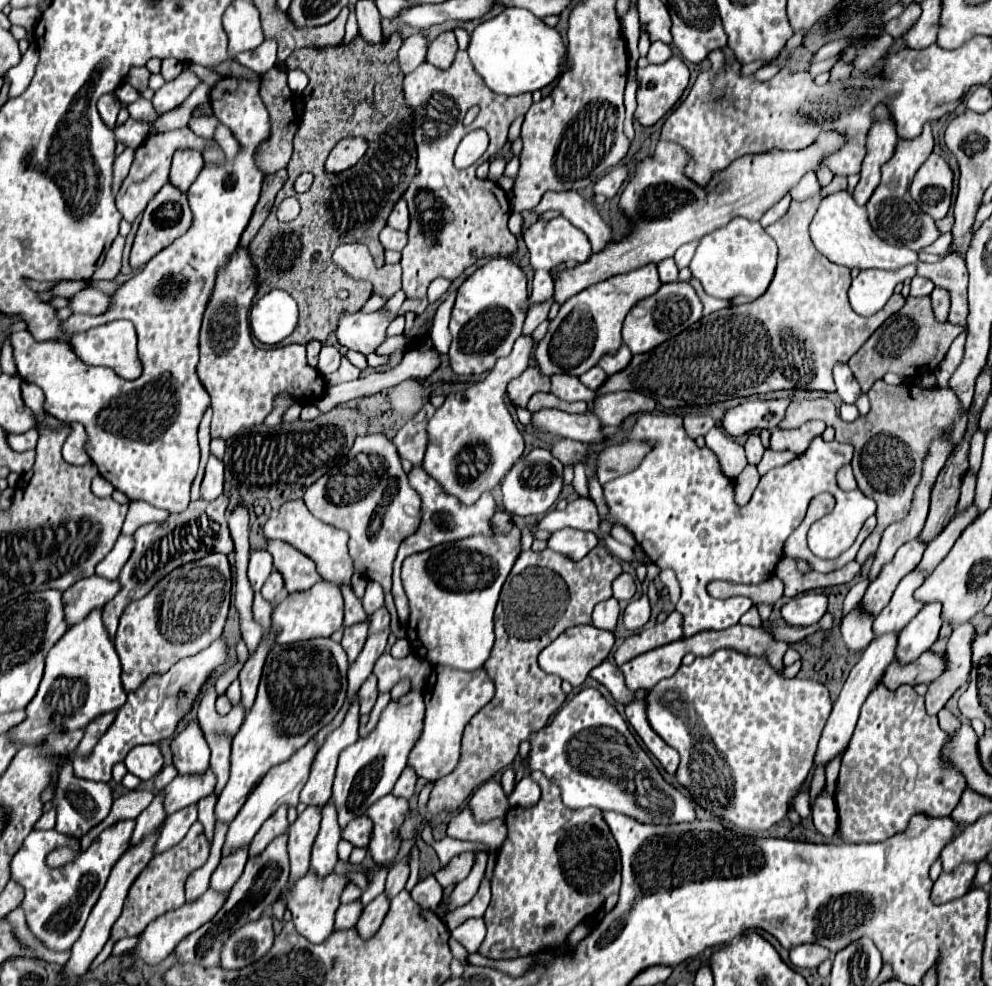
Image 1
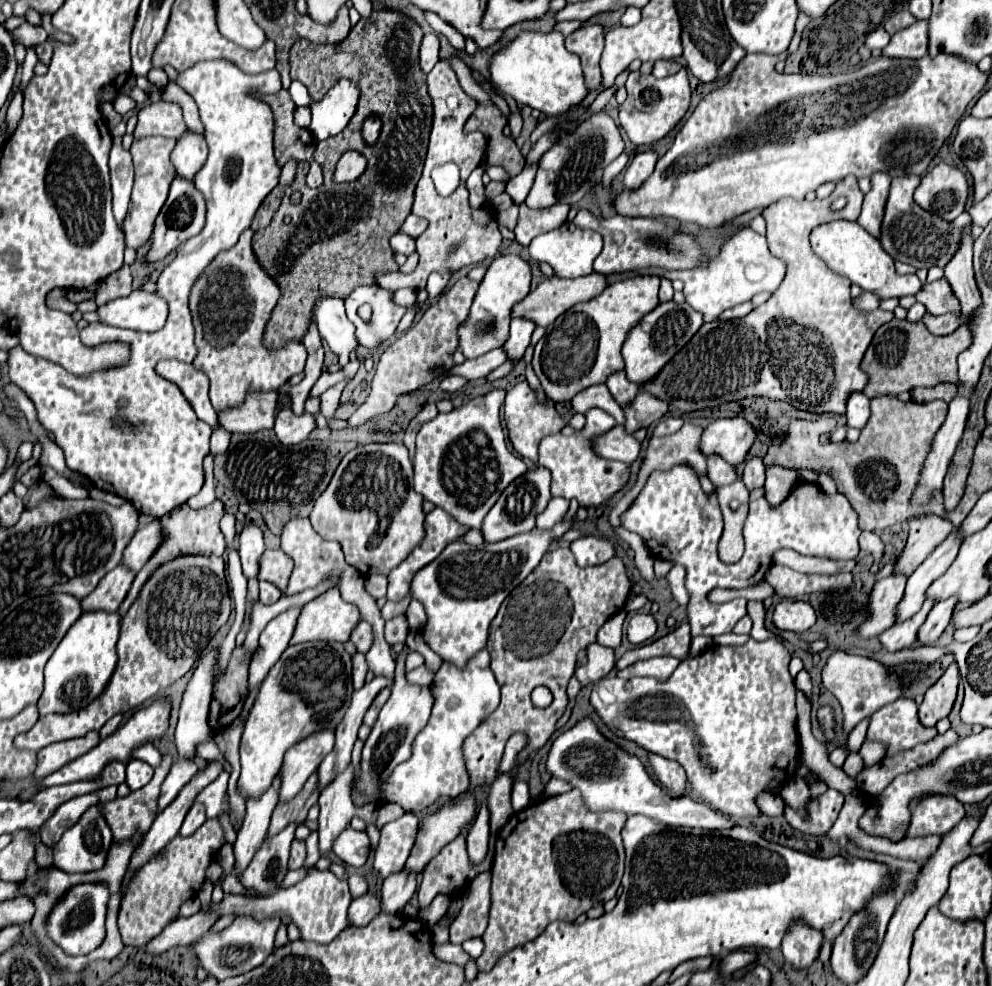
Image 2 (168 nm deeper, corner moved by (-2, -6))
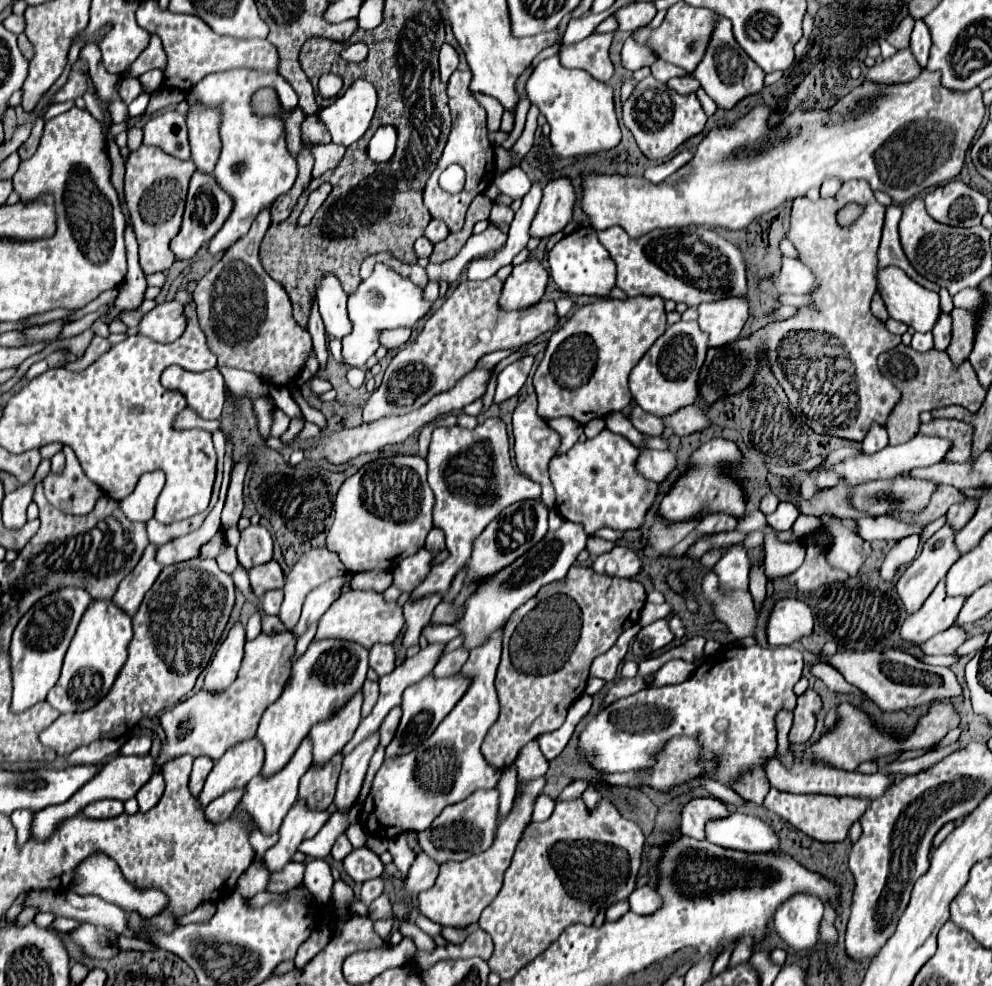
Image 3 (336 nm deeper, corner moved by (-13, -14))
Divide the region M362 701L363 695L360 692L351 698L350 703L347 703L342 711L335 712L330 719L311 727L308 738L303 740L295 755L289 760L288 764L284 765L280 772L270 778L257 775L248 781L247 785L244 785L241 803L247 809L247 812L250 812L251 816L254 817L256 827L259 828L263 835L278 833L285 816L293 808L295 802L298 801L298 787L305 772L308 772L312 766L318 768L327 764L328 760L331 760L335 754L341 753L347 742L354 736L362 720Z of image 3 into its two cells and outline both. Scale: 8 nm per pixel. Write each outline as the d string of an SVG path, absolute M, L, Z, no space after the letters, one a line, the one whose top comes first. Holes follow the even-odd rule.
M363 695L351 698L350 703L342 711L335 712L334 716L320 724L311 727L308 735L312 744L312 765L316 768L327 764L335 754L340 754L347 742L354 736L361 723Z
M305 738L297 748L295 755L289 760L288 764L284 765L280 772L270 778L257 775L248 781L247 785L244 785L241 803L247 809L247 812L250 812L251 816L254 817L256 827L259 828L263 835L278 833L285 816L293 808L295 802L298 801L298 787L301 778L312 766L312 744L309 743L308 738Z

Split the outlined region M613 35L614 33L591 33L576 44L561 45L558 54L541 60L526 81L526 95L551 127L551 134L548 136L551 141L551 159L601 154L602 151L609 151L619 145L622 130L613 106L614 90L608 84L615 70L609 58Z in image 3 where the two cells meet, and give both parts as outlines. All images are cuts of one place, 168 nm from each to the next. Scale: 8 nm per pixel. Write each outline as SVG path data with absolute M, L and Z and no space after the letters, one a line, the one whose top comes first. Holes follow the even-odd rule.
M591 33L580 42L561 45L558 54L566 69L585 70L595 80L608 83L614 74L613 62L609 58L614 33Z
M554 55L551 58L541 60L531 72L529 80L525 84L525 92L531 104L539 109L539 112L545 116L546 122L551 127L549 139L551 143L551 159L583 157L584 155L601 154L602 151L609 151L619 145L621 141L622 130L620 122L614 110L613 88L608 83L595 80L591 74L580 69L566 69L560 63L560 55Z

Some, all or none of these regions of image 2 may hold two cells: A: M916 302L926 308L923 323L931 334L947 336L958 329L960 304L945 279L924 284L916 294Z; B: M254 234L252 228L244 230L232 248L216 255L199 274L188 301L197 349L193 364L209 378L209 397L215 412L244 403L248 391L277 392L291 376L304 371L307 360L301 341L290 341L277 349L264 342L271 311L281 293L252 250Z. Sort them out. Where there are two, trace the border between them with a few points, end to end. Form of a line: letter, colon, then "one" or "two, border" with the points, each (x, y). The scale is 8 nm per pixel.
A: two, border (927, 315), (954, 312), (959, 316)
B: one

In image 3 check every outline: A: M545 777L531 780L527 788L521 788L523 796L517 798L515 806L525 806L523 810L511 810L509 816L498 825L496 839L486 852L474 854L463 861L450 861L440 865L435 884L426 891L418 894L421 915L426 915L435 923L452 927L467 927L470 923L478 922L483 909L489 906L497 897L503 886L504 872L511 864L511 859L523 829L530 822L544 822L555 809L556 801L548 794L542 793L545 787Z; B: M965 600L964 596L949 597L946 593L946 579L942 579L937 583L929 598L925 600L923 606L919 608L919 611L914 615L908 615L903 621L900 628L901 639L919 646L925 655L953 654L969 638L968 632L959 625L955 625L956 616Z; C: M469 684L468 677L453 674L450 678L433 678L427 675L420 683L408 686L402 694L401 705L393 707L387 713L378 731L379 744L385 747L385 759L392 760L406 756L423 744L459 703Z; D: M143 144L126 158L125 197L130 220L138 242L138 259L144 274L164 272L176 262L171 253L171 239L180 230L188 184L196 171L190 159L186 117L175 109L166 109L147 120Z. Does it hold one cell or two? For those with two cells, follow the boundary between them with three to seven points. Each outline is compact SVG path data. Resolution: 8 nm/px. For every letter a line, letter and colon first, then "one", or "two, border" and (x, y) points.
A: two, border (541, 793), (533, 801), (531, 808), (532, 820)
B: two, border (954, 625), (932, 635), (919, 646)
C: two, border (400, 706), (400, 719), (386, 747)
D: two, border (143, 144), (156, 145), (181, 159), (189, 159)

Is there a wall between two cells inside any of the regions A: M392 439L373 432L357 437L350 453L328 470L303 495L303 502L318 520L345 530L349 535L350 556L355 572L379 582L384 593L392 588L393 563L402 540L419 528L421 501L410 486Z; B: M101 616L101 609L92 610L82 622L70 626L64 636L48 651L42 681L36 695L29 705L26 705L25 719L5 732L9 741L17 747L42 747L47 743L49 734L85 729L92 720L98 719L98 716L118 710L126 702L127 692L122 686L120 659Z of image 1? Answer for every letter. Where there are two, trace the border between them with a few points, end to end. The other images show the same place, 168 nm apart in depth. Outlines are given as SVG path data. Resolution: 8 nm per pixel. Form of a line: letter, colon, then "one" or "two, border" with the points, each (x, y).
A: one
B: one

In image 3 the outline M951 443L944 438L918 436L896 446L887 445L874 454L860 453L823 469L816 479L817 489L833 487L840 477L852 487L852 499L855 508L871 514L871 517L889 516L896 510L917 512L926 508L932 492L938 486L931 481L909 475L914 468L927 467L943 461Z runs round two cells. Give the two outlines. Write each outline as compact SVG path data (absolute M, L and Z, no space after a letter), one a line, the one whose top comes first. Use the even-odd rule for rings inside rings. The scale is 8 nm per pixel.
M915 435L914 438L903 444L887 445L883 450L870 455L861 452L860 455L845 459L828 469L823 469L816 479L816 487L817 489L833 487L838 484L840 477L844 478L850 487L856 487L870 481L891 479L898 474L910 474L914 468L927 467L943 461L945 453L950 450L950 446L950 441L944 438Z
M908 473L898 474L891 479L852 487L851 502L855 508L870 513L871 517L889 516L896 510L917 512L926 508L937 486Z

